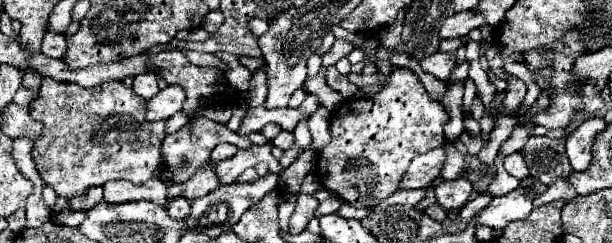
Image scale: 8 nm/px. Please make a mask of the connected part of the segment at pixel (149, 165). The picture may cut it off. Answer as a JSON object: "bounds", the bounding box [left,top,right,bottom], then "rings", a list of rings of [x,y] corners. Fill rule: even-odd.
{"bounds":[30,78,166,198],"rings":[[[44,78],[40,96],[30,104],[34,120],[44,124],[42,138],[34,142],[32,158],[44,180],[58,196],[74,198],[84,190],[104,186],[110,180],[142,184],[150,178],[166,180],[160,146],[166,122],[146,122],[146,102],[122,82],[106,82],[94,88]]]}

